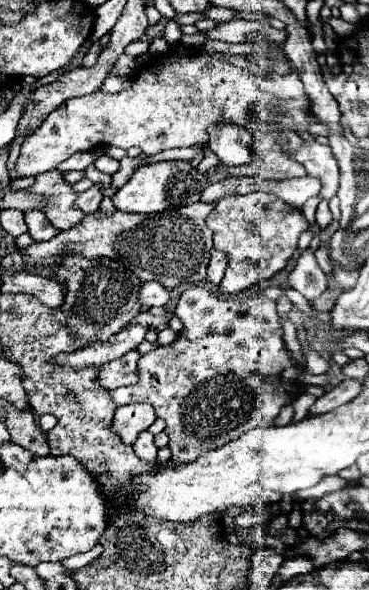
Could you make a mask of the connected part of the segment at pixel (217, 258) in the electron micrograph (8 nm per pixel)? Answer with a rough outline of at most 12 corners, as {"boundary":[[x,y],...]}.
{"boundary":[[213,248],[207,282],[219,286],[227,268],[225,252]]}

